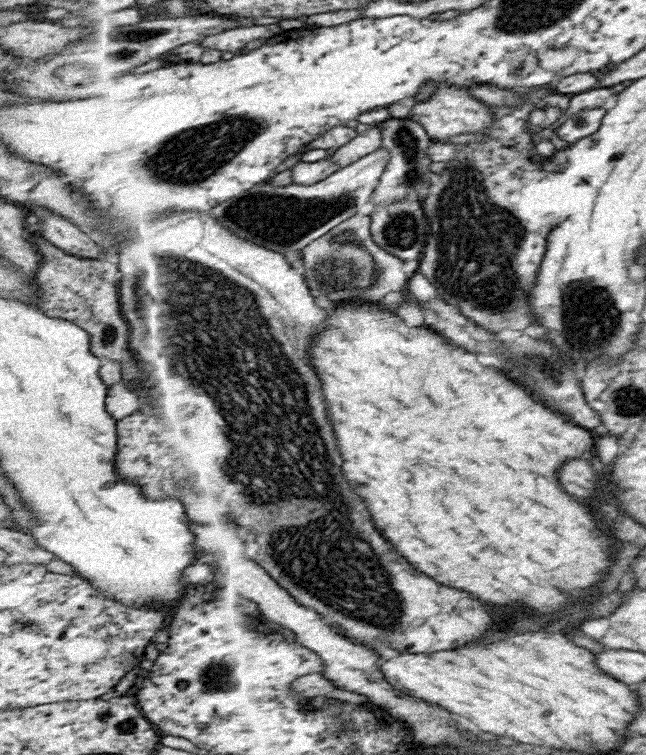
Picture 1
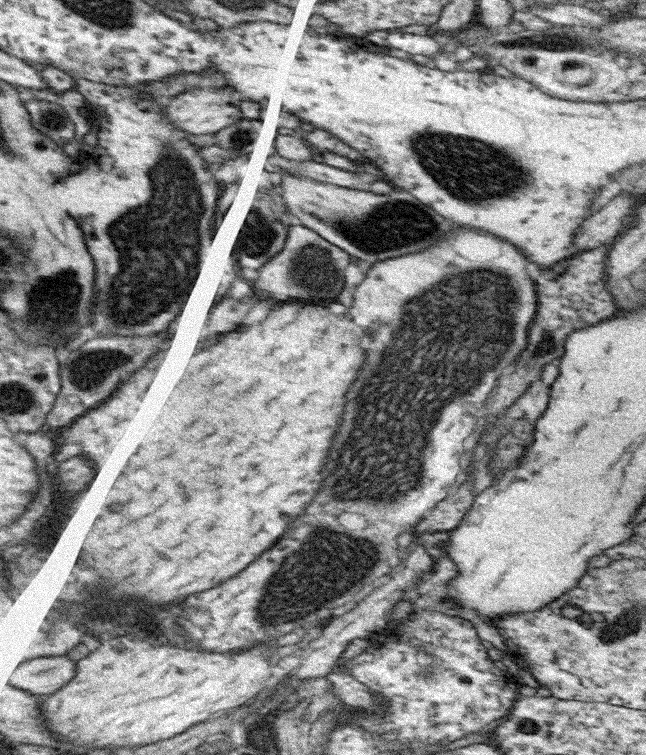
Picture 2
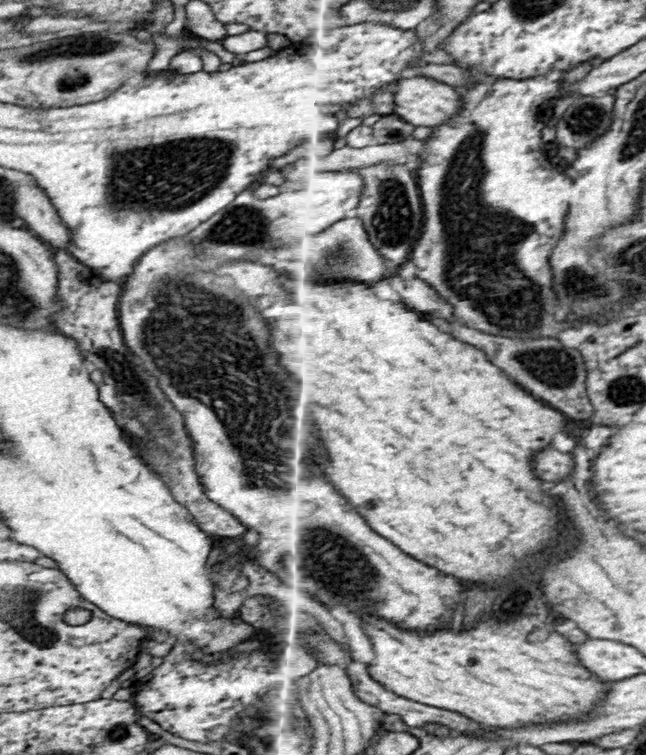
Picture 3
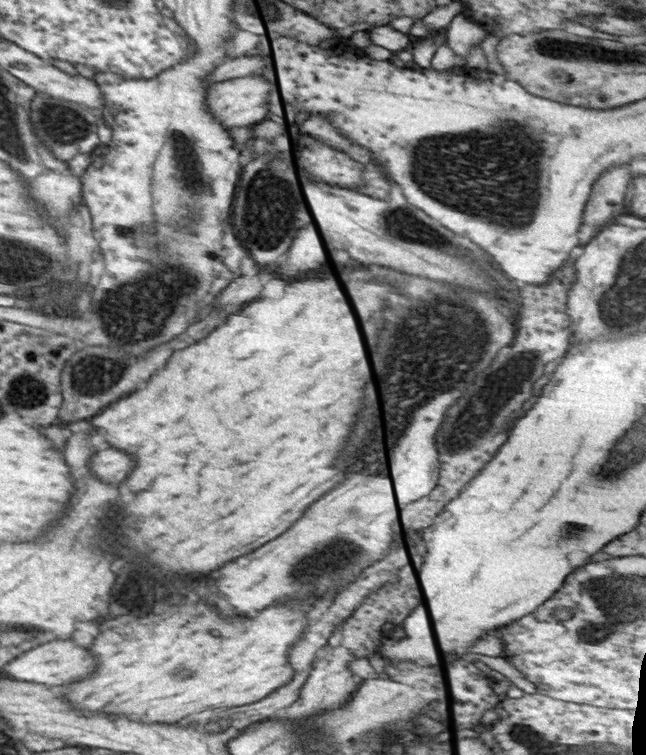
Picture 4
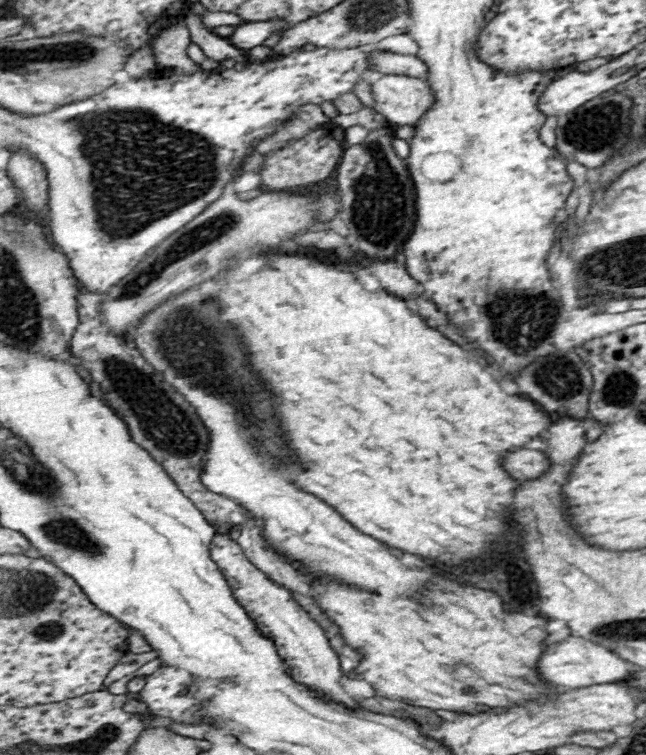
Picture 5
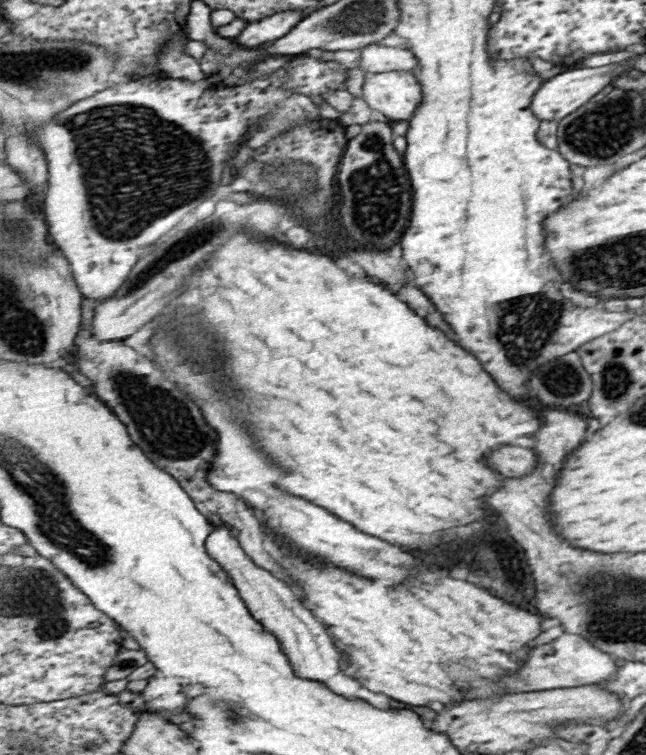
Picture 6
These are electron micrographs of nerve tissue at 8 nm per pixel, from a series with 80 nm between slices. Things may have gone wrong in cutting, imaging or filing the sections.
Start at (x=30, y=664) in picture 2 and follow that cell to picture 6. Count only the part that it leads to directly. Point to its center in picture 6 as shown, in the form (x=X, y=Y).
(x=571, y=662)

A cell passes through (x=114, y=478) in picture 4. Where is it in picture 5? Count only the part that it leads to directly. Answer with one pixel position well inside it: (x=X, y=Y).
(x=525, y=464)

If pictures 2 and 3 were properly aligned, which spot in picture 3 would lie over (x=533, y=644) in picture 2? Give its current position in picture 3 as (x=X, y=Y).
(x=118, y=647)

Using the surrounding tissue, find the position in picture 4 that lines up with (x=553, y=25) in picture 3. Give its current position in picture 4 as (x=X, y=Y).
(x=100, y=29)

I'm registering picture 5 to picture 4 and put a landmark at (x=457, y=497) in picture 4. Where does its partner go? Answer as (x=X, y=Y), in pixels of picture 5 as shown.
(x=180, y=495)

